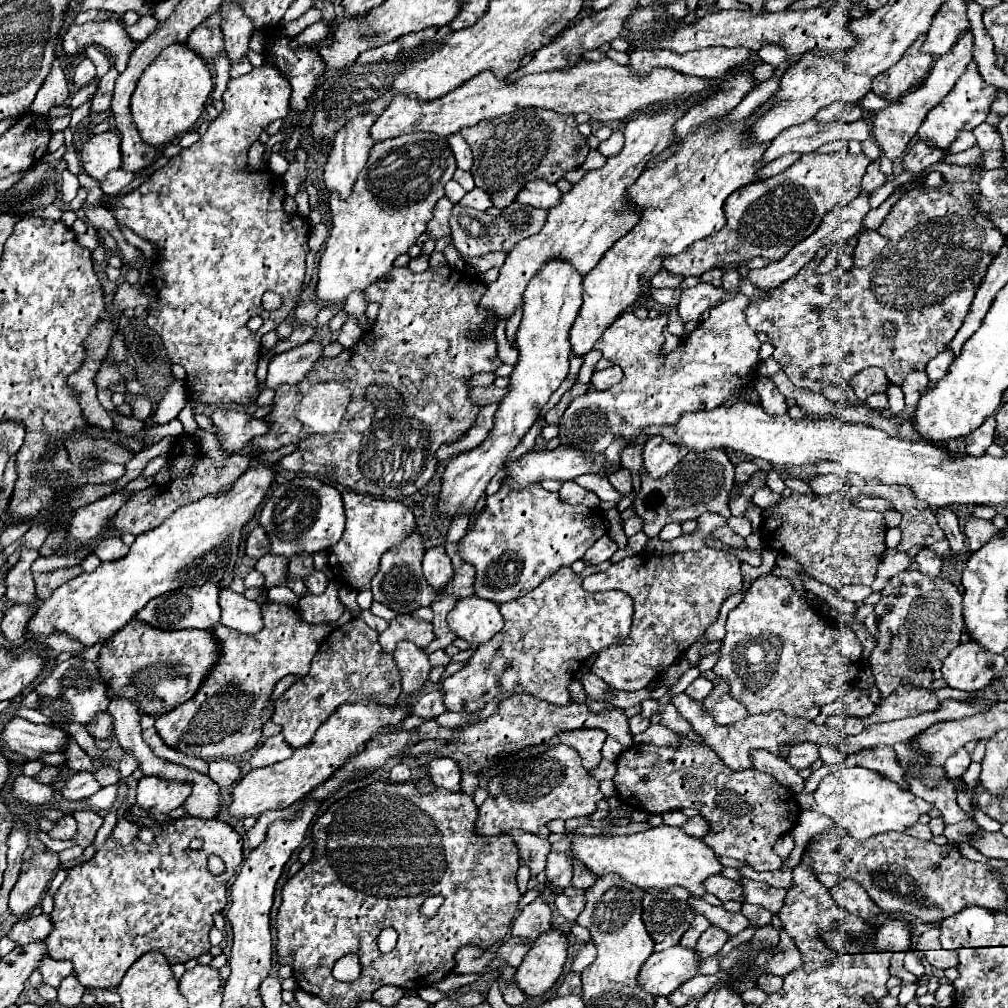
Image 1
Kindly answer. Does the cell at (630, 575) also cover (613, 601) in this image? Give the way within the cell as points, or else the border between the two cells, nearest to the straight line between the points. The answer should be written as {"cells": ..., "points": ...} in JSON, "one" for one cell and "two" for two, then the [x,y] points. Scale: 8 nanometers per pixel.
{"cells":"two","points":[[583,580],[582,585],[589,592],[595,593],[611,589],[626,592],[633,598],[634,617],[632,617],[629,637],[625,639]]}

